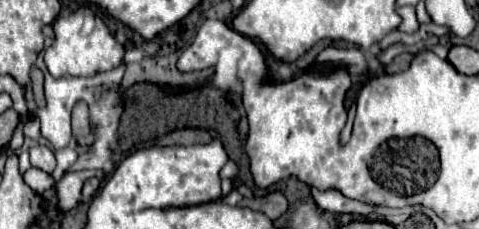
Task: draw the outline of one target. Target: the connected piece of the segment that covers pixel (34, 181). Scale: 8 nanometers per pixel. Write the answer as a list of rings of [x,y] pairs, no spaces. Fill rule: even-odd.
[[[29,169],[25,175],[23,175],[23,179],[25,179],[25,183],[37,193],[37,195],[43,195],[47,189],[51,189],[53,187],[53,177],[51,175],[47,175],[47,173],[43,173],[43,171],[39,171],[39,169]]]

